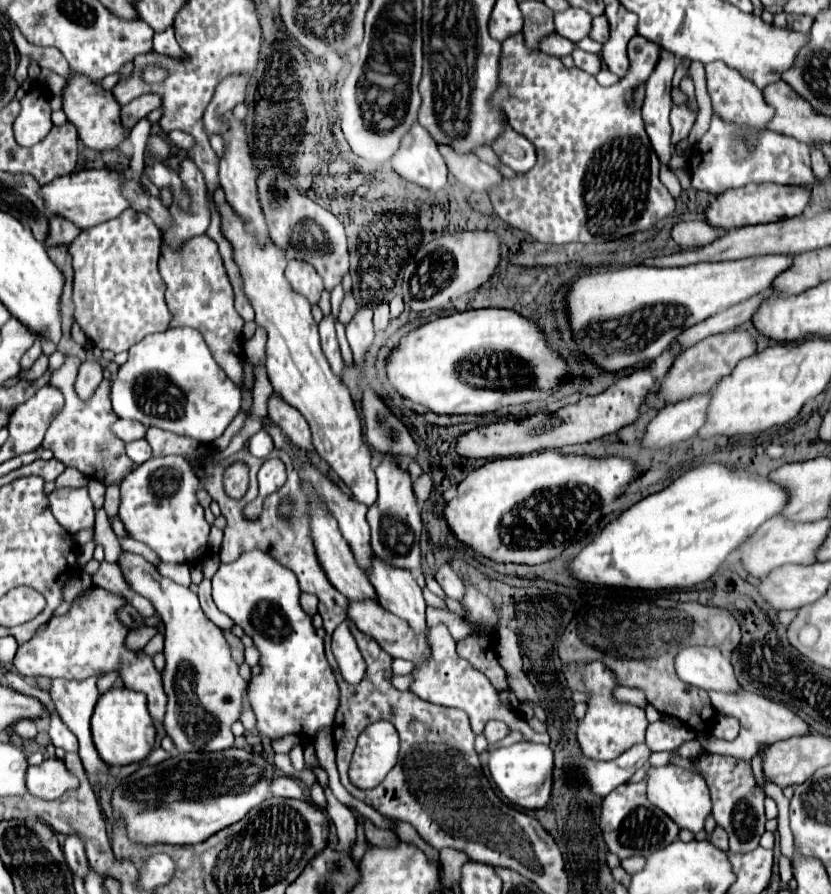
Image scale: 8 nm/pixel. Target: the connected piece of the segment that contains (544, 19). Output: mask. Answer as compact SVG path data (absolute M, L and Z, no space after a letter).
M522 1L520 11L524 17L524 39L530 49L538 49L538 37L554 31L552 11L542 1Z

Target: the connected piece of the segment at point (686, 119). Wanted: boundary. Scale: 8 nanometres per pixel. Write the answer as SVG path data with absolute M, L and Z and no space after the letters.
M674 105L674 107L672 107L670 123L672 123L672 143L674 143L674 145L688 137L694 119L696 119L696 115L690 113L686 105Z

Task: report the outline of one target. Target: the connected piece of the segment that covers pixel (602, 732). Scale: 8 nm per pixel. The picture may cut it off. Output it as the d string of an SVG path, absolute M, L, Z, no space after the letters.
M602 661L568 663L562 667L562 673L572 691L588 693L588 701L586 701L588 711L586 711L586 717L578 723L578 731L576 731L576 739L584 755L588 755L594 761L612 761L620 757L624 751L628 751L632 745L644 741L644 731L648 727L644 709L624 701L616 701L614 689L620 683L616 681L616 675Z

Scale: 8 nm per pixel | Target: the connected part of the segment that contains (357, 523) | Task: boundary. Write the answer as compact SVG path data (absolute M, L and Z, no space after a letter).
M306 457L302 461L302 465L304 465L302 475L308 481L312 481L312 485L316 487L316 491L324 499L330 515L338 521L340 531L342 531L344 539L348 541L358 567L366 573L366 577L370 577L372 547L370 547L370 529L368 529L364 505L350 499L348 495L344 495L328 477L318 473L316 467Z

